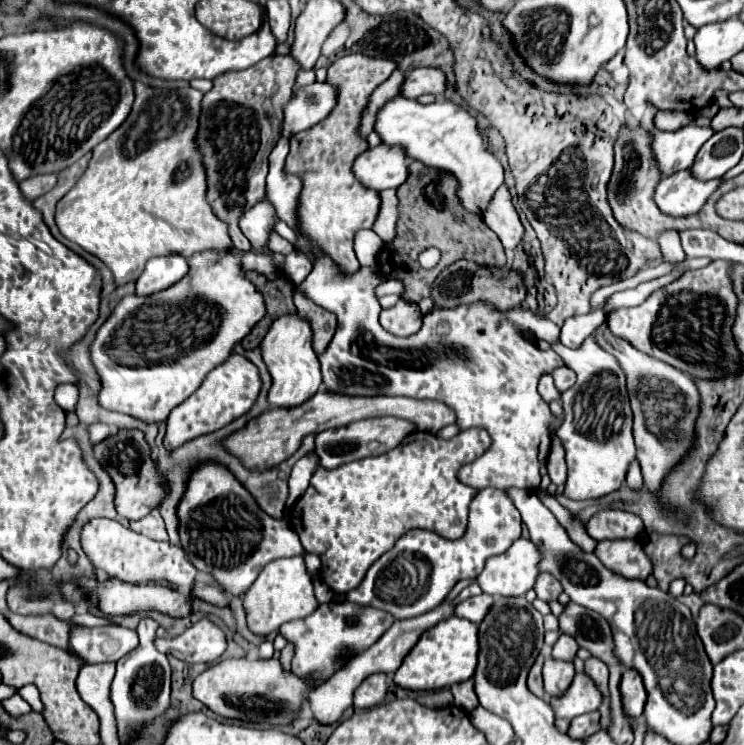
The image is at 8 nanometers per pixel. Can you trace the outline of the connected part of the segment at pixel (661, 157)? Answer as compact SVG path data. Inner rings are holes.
M648 104L642 118L642 128L652 136L652 152L658 164L658 170L662 176L670 176L680 170L688 170L694 162L696 152L702 148L702 144L714 134L714 130L700 128L694 122L676 130L676 132L664 132L654 126L653 117L657 109Z

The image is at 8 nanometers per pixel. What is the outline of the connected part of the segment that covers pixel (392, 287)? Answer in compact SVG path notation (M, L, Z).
M387 279L386 281L382 282L382 286L378 288L378 294L380 294L380 296L386 296L386 294L396 294L401 296L403 291L403 284L394 279Z

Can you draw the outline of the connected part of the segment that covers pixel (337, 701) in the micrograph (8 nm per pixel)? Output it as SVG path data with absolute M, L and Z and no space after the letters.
M472 582L468 588L464 588L464 592L462 592L456 600L452 602L444 601L433 610L422 614L422 616L418 616L418 618L396 620L396 622L390 626L390 630L386 630L386 634L384 634L374 646L370 646L368 650L364 650L364 652L352 656L344 668L340 668L330 680L326 680L322 686L318 686L316 690L312 690L312 692L308 694L310 708L312 708L314 716L316 716L316 720L322 722L322 724L332 724L332 722L336 722L336 720L342 716L342 712L344 712L348 706L352 706L352 692L354 692L354 688L356 688L366 676L376 674L376 672L394 674L394 672L398 670L398 664L402 664L406 652L410 652L410 646L414 646L414 644L418 642L418 636L420 636L426 628L432 628L434 624L438 624L438 622L445 620L448 616L452 616L452 614L454 614L454 608L456 604L460 603L460 600L466 600L466 598L476 596L476 594L482 594L482 590L478 588L476 582Z

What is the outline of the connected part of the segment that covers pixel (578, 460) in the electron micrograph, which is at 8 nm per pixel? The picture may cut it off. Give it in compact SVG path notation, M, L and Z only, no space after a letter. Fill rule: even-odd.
M558 342L552 344L552 350L578 376L578 388L574 386L560 394L564 406L564 422L556 430L556 434L564 442L568 464L568 480L564 486L564 494L572 500L604 496L620 488L626 478L628 464L634 460L636 454L632 440L632 412L626 396L626 378L622 376L622 370L618 368L614 356L598 348L598 344L596 348L592 344L586 344L586 350L572 350Z

